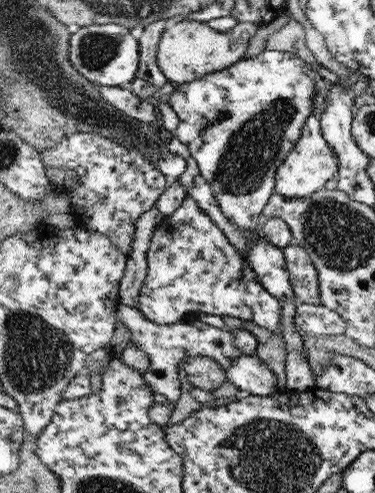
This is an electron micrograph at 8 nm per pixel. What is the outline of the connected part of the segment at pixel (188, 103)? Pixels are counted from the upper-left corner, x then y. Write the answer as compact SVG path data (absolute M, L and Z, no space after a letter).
M263 50L257 56L239 60L221 71L209 73L191 83L179 84L169 101L181 119L176 136L192 152L199 174L211 186L221 211L237 227L245 228L252 233L254 241L251 241L249 250L249 265L256 272L260 284L280 302L284 299L297 301L291 274L286 265L284 251L273 246L262 234L258 234L257 221L268 199L275 192L276 172L300 141L309 116L314 115L315 93L317 91L311 67L303 63L299 56L285 50Z

